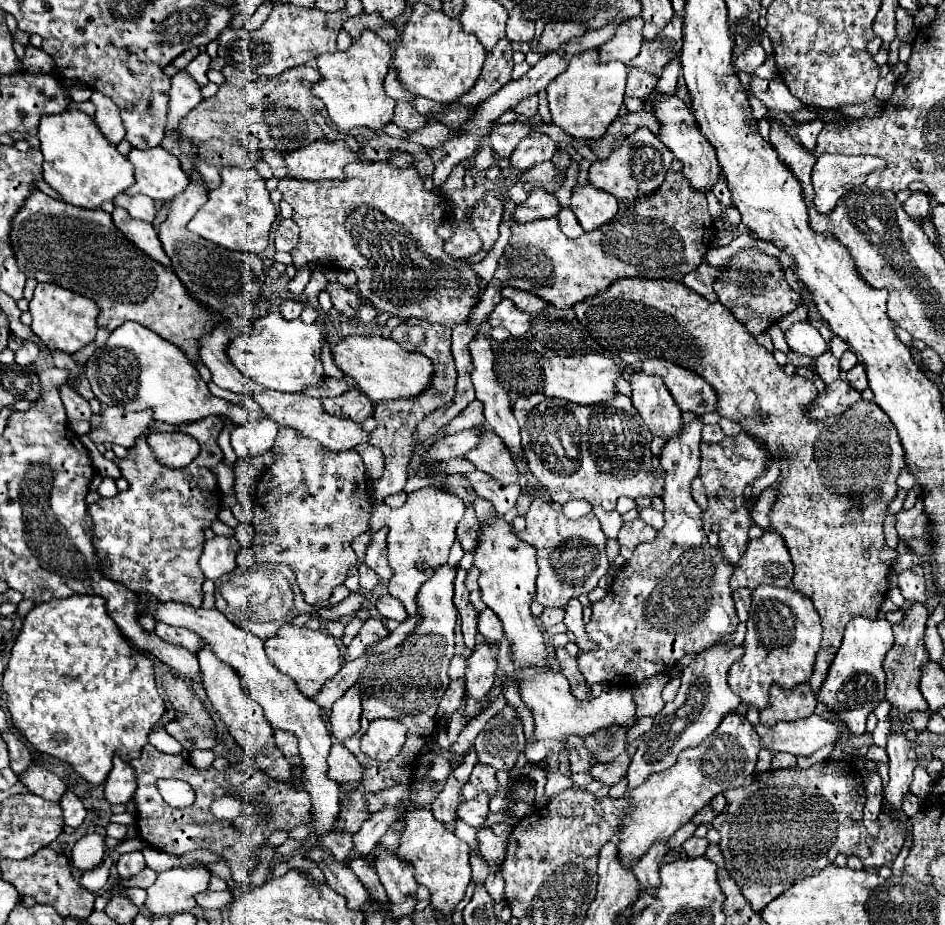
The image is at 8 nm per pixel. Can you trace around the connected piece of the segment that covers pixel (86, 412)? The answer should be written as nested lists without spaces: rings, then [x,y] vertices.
[[[68,383],[60,385],[60,399],[64,403],[68,419],[90,419],[92,417],[88,401],[80,393],[76,393]]]

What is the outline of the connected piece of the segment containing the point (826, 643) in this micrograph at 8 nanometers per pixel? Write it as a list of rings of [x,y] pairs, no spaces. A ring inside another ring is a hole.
[[[620,279],[620,281],[616,281],[614,285],[610,285],[604,293],[598,293],[598,295],[592,297],[592,299],[586,299],[586,301],[582,301],[582,303],[576,303],[576,305],[574,305],[574,311],[576,311],[578,321],[580,321],[580,323],[586,327],[586,331],[590,333],[590,337],[596,339],[598,345],[602,345],[606,351],[610,351],[612,355],[620,357],[626,365],[632,365],[632,363],[638,363],[638,361],[642,363],[646,357],[658,357],[658,359],[672,361],[672,363],[676,363],[676,365],[680,365],[680,367],[686,367],[686,369],[698,373],[700,377],[704,377],[704,379],[714,387],[714,391],[716,391],[716,395],[718,395],[718,409],[716,409],[716,413],[718,413],[720,417],[726,417],[726,419],[738,423],[738,425],[742,427],[742,431],[746,431],[750,437],[756,437],[758,441],[764,441],[764,447],[770,451],[772,461],[774,461],[774,459],[780,459],[780,461],[782,461],[782,463],[780,463],[780,481],[776,483],[776,491],[778,491],[778,493],[776,493],[776,503],[774,503],[772,509],[770,509],[770,525],[772,525],[772,529],[774,529],[776,533],[782,535],[782,539],[784,539],[784,543],[786,543],[786,547],[788,547],[788,553],[790,553],[792,563],[794,563],[794,577],[792,577],[792,581],[794,581],[796,589],[802,591],[806,597],[810,597],[810,601],[814,603],[814,609],[816,609],[818,615],[820,615],[822,629],[824,629],[824,631],[822,631],[822,645],[820,645],[820,649],[818,649],[818,653],[816,653],[814,675],[812,675],[812,679],[810,679],[812,691],[814,691],[814,695],[816,695],[816,691],[818,691],[820,685],[824,683],[824,677],[826,677],[828,667],[830,667],[830,663],[832,663],[832,657],[836,655],[836,651],[838,651],[838,647],[840,647],[840,641],[842,641],[846,623],[848,623],[852,617],[870,617],[870,619],[876,619],[876,615],[878,615],[878,611],[880,611],[880,603],[884,601],[884,595],[886,595],[886,591],[888,591],[888,575],[892,573],[894,559],[898,557],[898,551],[892,551],[892,549],[886,545],[886,541],[884,541],[884,531],[882,531],[884,519],[886,519],[886,509],[888,509],[890,501],[896,497],[896,491],[898,491],[898,487],[896,487],[896,477],[900,475],[900,469],[906,465],[906,461],[904,461],[904,449],[902,449],[902,445],[900,445],[900,439],[896,437],[896,429],[892,429],[892,421],[888,421],[888,415],[886,415],[874,401],[868,402],[864,401],[864,399],[856,401],[856,405],[848,407],[842,415],[824,419],[824,425],[822,425],[820,421],[812,421],[812,419],[806,417],[804,413],[806,413],[806,409],[808,409],[808,403],[810,403],[810,401],[816,397],[816,393],[818,393],[818,391],[816,391],[816,385],[814,385],[810,379],[804,379],[804,377],[800,377],[800,375],[786,375],[784,369],[774,361],[772,353],[766,351],[766,349],[744,329],[744,325],[732,317],[732,313],[730,313],[722,303],[718,303],[718,301],[716,301],[716,303],[710,303],[710,301],[706,301],[702,295],[694,293],[692,289],[688,289],[686,285],[682,285],[682,283],[678,283],[678,281],[670,281],[670,279]],[[858,503],[862,505],[862,521],[850,521],[850,519],[848,519],[848,511],[850,511],[854,505],[858,505]]]

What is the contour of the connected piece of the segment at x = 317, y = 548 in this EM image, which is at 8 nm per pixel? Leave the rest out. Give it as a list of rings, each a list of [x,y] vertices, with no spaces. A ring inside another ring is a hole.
[[[278,429],[276,443],[272,447],[274,463],[256,483],[258,503],[264,509],[264,515],[254,515],[254,557],[258,563],[278,561],[288,565],[294,575],[296,583],[304,595],[304,601],[316,607],[328,607],[328,599],[336,585],[342,585],[350,565],[356,563],[356,553],[350,549],[350,541],[368,531],[368,519],[373,509],[366,493],[366,468],[360,455],[354,450],[330,452],[324,449],[318,441],[300,435],[296,429]]]

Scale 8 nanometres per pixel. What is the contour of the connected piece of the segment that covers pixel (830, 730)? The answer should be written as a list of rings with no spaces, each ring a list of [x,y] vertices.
[[[810,715],[798,721],[782,721],[772,729],[758,723],[756,733],[762,739],[762,747],[770,751],[790,753],[794,757],[808,757],[826,743],[834,743],[840,739],[840,731],[836,723],[822,719],[820,715]]]

